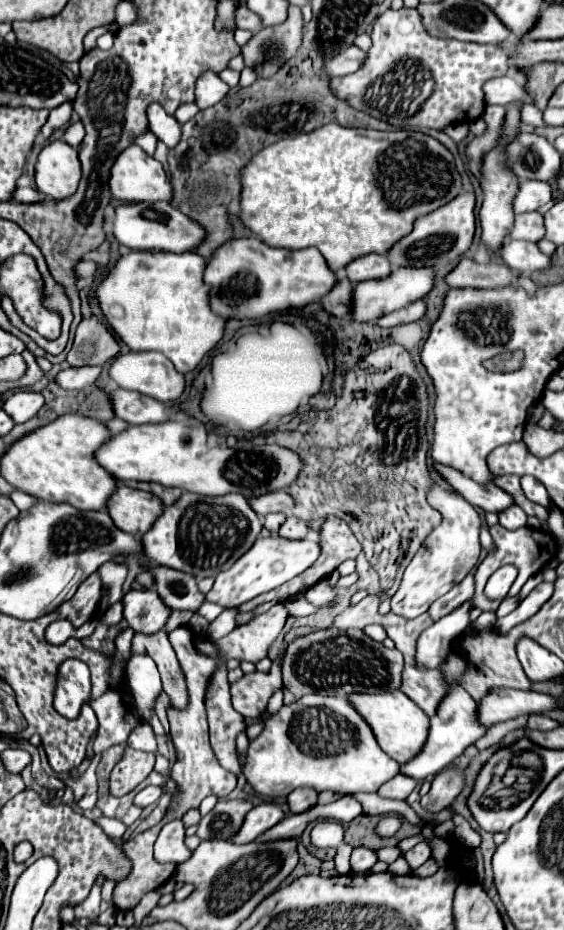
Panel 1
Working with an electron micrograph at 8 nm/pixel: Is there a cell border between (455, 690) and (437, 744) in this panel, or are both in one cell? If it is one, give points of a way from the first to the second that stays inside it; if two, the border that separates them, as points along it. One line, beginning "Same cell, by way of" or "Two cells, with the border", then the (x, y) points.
Same cell, by way of (458, 723)

